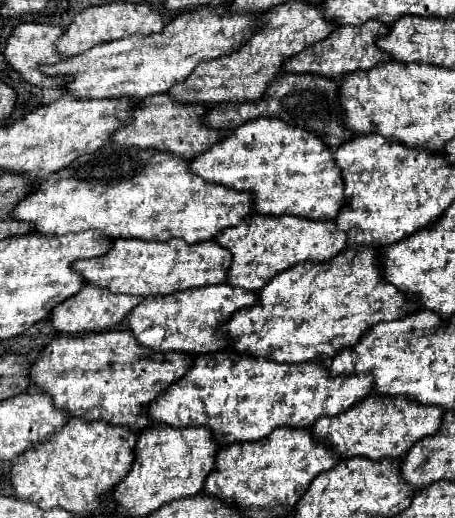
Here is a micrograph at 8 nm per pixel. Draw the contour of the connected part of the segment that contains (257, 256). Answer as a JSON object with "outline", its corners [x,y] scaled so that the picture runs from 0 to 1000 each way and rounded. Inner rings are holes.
{"outline":[[[549,415],[527,434],[484,446],[470,465],[510,488],[510,512],[497,527],[497,546],[545,562],[576,558],[602,527],[629,523],[659,504],[712,508],[738,496],[760,477],[760,458],[738,446],[730,427],[690,427],[646,415]]]}

